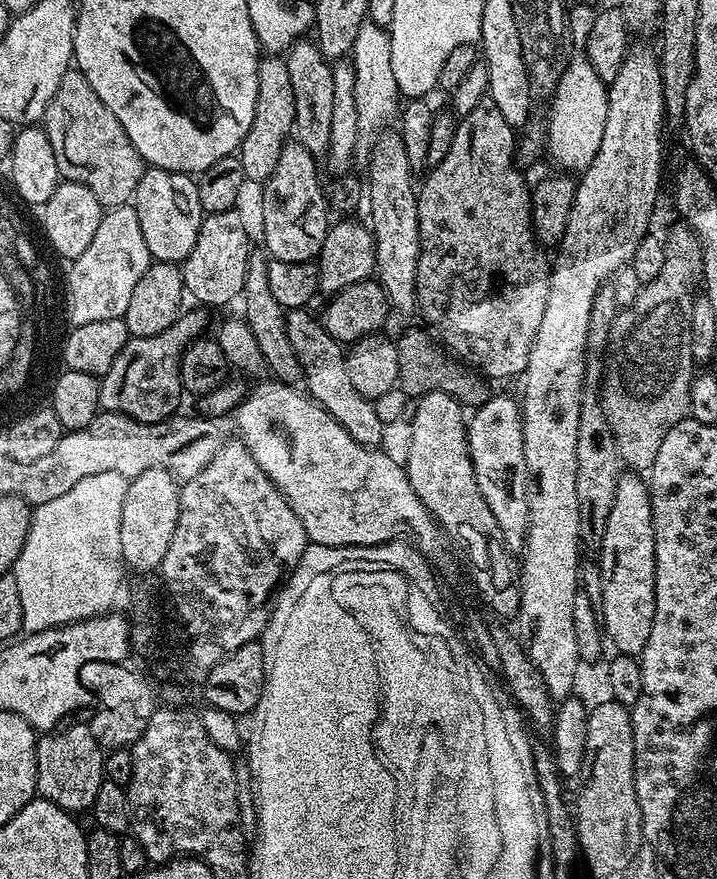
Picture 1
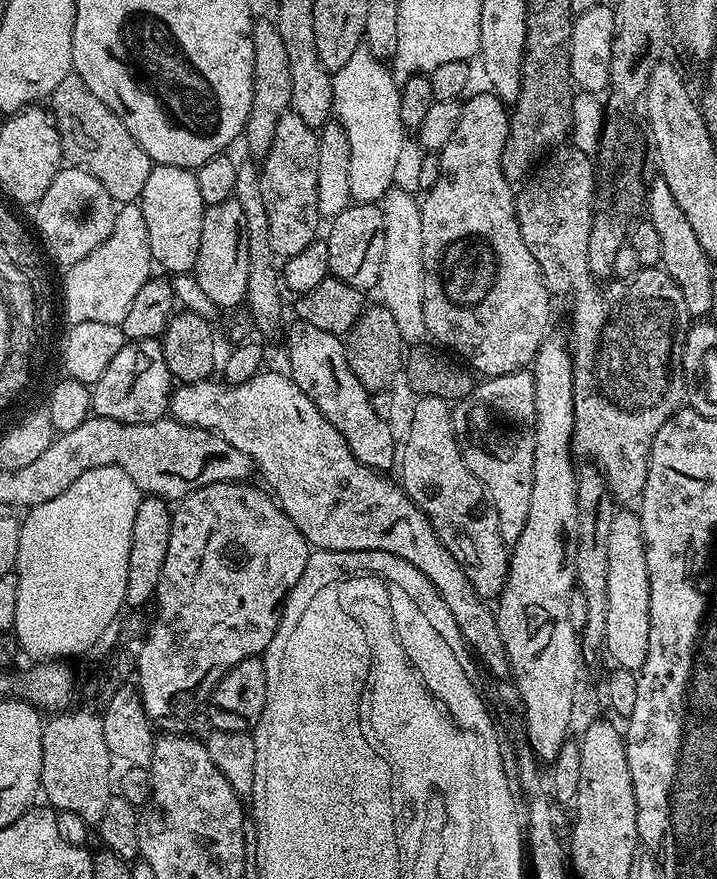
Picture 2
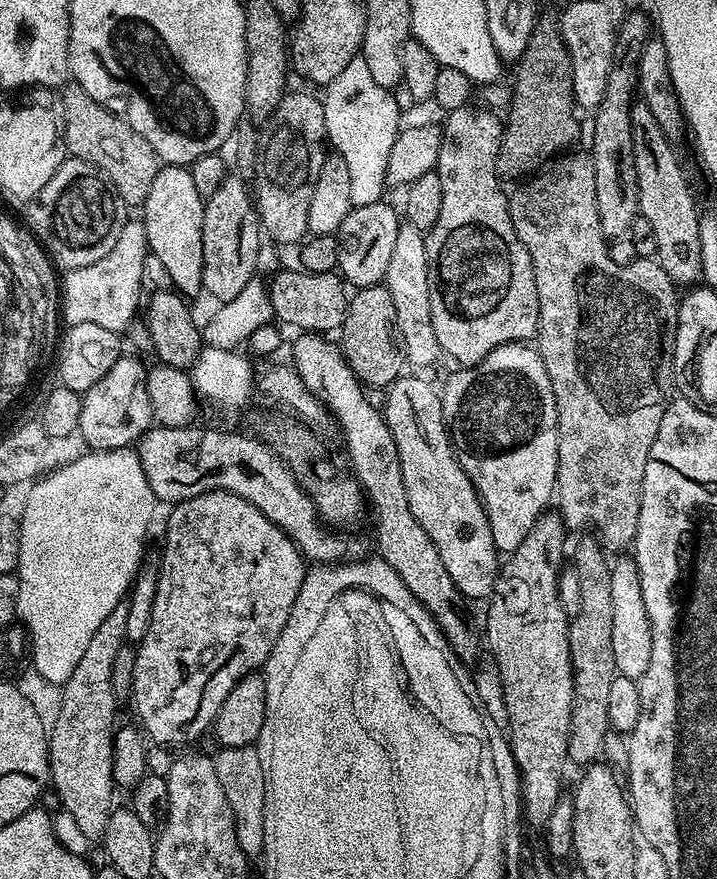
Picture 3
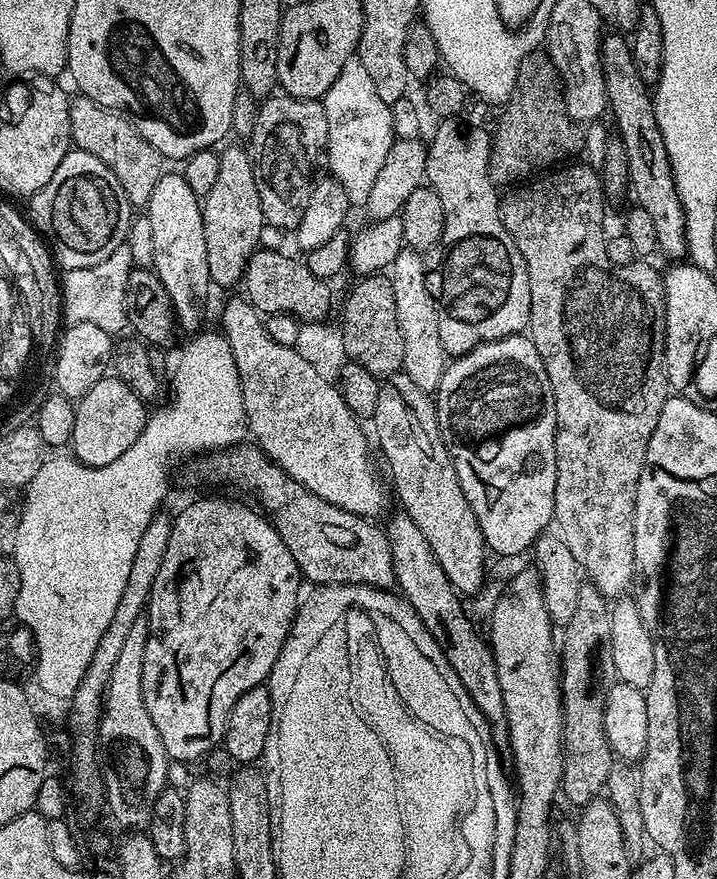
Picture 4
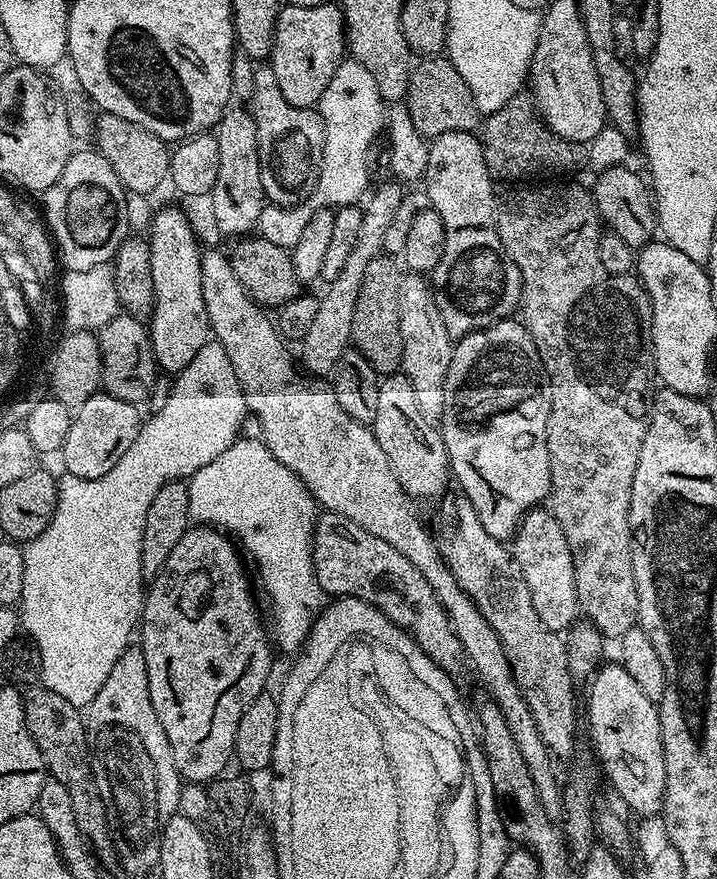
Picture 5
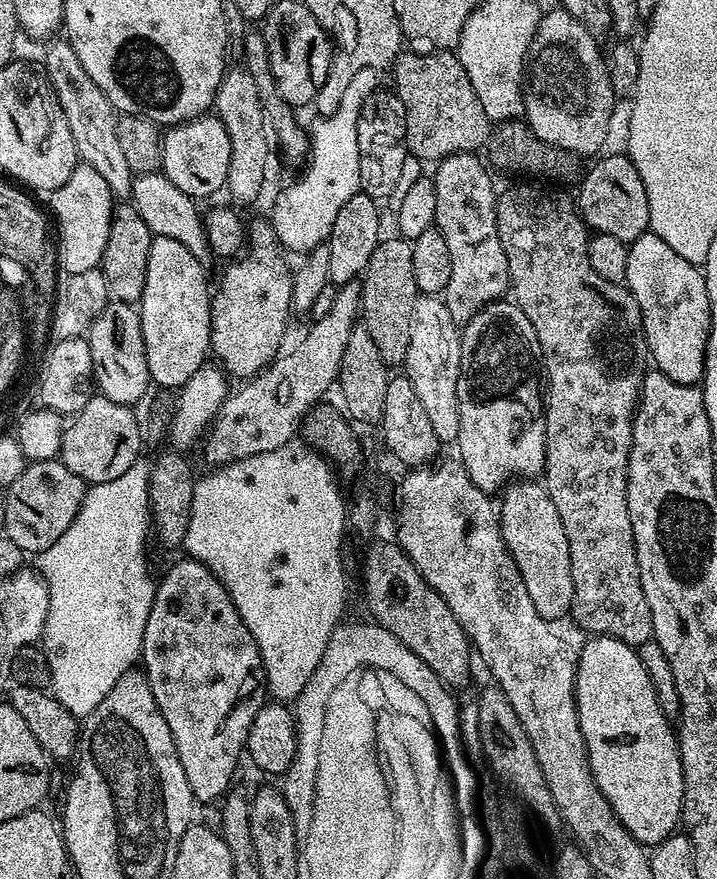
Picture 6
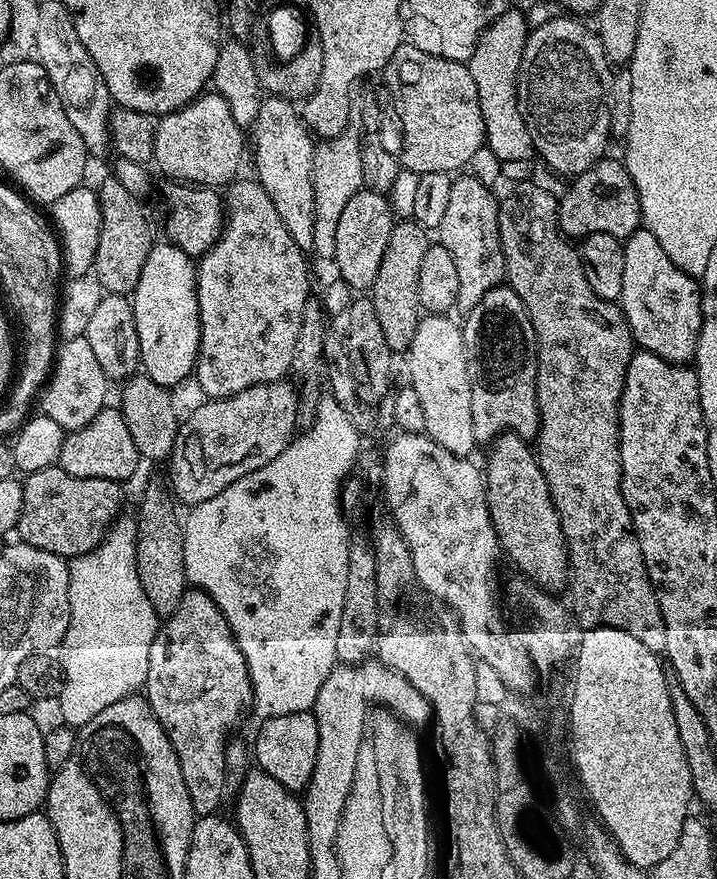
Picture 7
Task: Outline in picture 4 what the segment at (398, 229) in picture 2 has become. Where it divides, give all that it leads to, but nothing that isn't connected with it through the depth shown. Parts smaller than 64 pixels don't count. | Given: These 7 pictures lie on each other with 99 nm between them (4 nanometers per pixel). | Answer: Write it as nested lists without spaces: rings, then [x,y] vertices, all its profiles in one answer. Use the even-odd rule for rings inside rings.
[[[406,246],[398,254],[398,258],[394,258],[390,269],[390,279],[394,290],[394,310],[398,318],[398,330],[402,334],[402,346],[404,347],[404,367],[402,371],[410,378],[410,382],[414,382],[414,386],[418,386],[423,392],[432,394],[440,386],[440,379],[446,367],[446,353],[442,346],[442,334],[438,330],[436,297],[430,287],[430,276],[426,271],[426,264],[424,268],[424,260],[425,257],[421,253],[414,252]]]

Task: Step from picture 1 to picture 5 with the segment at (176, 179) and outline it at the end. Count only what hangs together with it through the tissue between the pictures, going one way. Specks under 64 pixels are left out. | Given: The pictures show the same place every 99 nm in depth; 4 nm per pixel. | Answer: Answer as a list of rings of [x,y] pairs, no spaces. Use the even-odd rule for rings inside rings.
[[[164,208],[152,217],[150,227],[150,271],[154,274],[156,305],[150,317],[152,357],[169,374],[190,366],[198,350],[210,343],[206,302],[202,298],[202,248],[196,245],[192,224],[176,208]]]

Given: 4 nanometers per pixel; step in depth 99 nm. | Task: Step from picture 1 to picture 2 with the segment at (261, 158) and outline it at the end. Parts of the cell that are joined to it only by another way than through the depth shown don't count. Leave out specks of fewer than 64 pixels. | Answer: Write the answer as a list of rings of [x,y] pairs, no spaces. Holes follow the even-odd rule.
[[[257,19],[252,25],[254,38],[254,90],[250,102],[250,114],[242,133],[242,144],[245,144],[253,157],[263,158],[274,142],[274,129],[278,127],[278,118],[292,107],[292,83],[290,82],[290,58],[286,58],[286,42],[278,34],[271,19]]]

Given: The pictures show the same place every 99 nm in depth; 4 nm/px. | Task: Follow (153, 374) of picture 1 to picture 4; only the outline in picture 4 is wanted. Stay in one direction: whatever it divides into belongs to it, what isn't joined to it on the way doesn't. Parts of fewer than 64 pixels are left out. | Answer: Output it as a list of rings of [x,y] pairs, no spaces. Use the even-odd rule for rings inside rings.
[[[115,374],[104,376],[85,396],[80,397],[76,404],[76,417],[74,418],[74,434],[70,445],[71,455],[81,464],[97,468],[114,462],[125,450],[130,450],[134,442],[142,434],[150,412],[146,401],[125,380]]]

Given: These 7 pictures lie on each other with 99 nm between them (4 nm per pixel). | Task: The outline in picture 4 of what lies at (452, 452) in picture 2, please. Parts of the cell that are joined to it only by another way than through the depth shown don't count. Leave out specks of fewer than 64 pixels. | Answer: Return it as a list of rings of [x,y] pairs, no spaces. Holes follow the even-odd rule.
[[[399,371],[393,376],[385,376],[380,380],[378,390],[378,410],[374,417],[376,424],[376,440],[388,459],[388,468],[392,471],[392,480],[396,483],[396,496],[400,499],[399,507],[422,530],[426,542],[430,542],[430,550],[434,550],[434,558],[438,558],[438,566],[446,570],[446,578],[456,587],[457,592],[465,597],[472,596],[484,584],[484,556],[486,549],[482,530],[478,526],[478,518],[474,518],[474,510],[470,510],[470,502],[466,502],[466,494],[462,494],[462,486],[458,482],[458,474],[452,465],[448,448],[440,433],[436,421],[436,406],[433,397],[423,392],[410,378]]]

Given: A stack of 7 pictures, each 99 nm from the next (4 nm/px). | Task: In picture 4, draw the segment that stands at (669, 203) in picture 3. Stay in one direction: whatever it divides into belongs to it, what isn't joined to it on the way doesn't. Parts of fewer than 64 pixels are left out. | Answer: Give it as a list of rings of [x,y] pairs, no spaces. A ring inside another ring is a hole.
[[[605,35],[600,42],[600,57],[604,67],[604,81],[606,82],[606,94],[608,95],[607,111],[612,112],[612,120],[616,123],[618,143],[625,150],[625,158],[628,163],[628,183],[631,195],[636,195],[635,203],[642,210],[646,210],[646,215],[654,221],[654,230],[658,234],[656,247],[659,255],[664,255],[668,262],[680,262],[687,257],[688,243],[686,242],[686,222],[684,221],[684,211],[678,198],[678,190],[674,186],[674,174],[670,166],[670,158],[666,154],[666,142],[662,142],[662,130],[658,130],[658,122],[654,114],[652,96],[649,85],[638,74],[634,67],[632,57],[632,45],[623,35]]]

